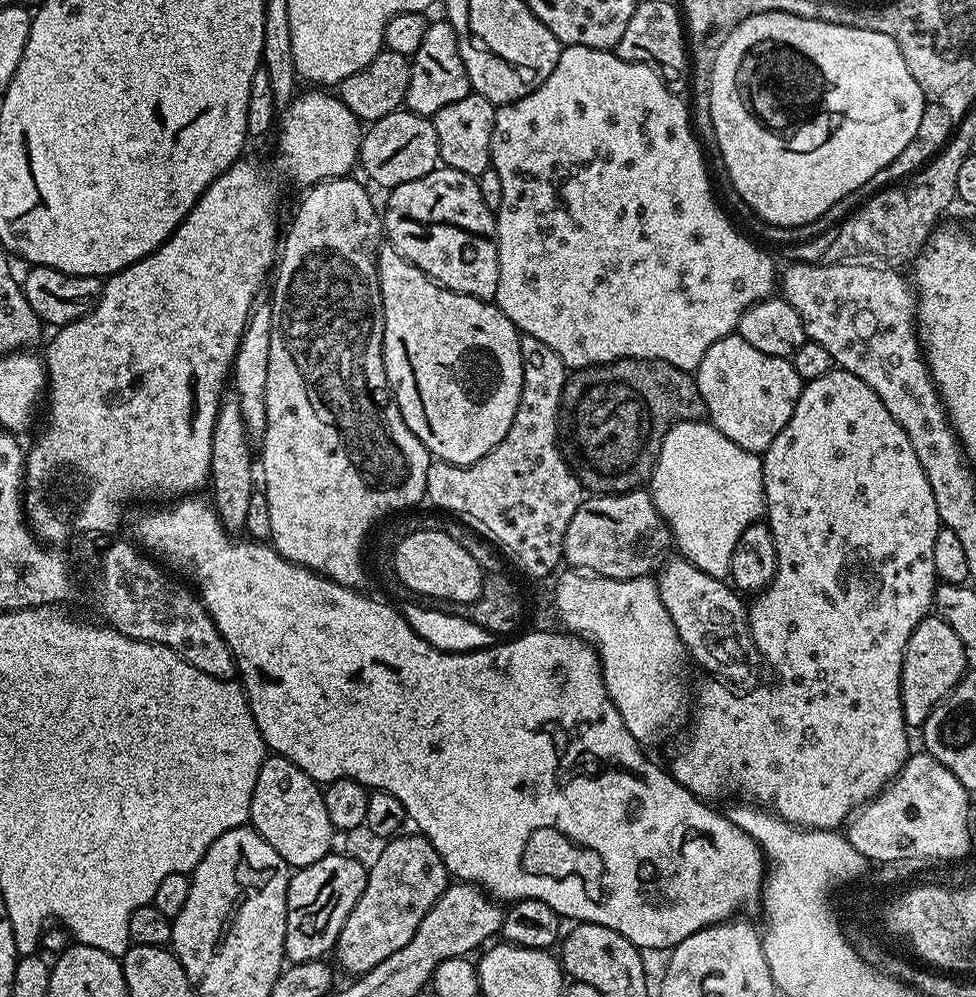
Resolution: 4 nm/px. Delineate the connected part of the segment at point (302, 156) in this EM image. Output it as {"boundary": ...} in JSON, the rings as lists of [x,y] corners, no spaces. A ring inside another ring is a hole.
{"boundary":[[[328,90],[308,91],[312,92],[301,91],[293,96],[287,108],[283,109],[278,124],[280,137],[276,140],[281,166],[288,171],[290,179],[303,186],[348,176],[351,168],[357,167],[362,135],[361,120],[340,101],[339,95],[332,93],[331,96]]]}

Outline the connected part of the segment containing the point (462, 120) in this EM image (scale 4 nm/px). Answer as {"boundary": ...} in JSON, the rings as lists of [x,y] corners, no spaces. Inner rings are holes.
{"boundary":[[[474,91],[468,93],[468,96],[461,98],[458,102],[450,102],[448,106],[442,106],[436,115],[431,117],[434,126],[434,134],[438,134],[438,154],[440,155],[440,164],[446,168],[453,168],[467,176],[479,178],[492,163],[492,135],[494,134],[494,118],[496,117],[497,105],[480,96]]]}

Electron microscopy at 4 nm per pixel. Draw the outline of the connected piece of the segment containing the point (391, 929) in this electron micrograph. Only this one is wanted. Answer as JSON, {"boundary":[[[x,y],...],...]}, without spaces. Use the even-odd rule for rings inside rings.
{"boundary":[[[401,834],[389,839],[385,843],[388,845],[377,854],[376,861],[368,868],[366,886],[338,934],[334,957],[336,956],[337,962],[349,972],[349,977],[362,976],[364,973],[374,970],[374,966],[378,966],[378,962],[386,962],[386,958],[390,958],[390,954],[398,954],[398,950],[402,950],[402,946],[406,946],[406,942],[410,942],[410,938],[414,938],[414,930],[418,930],[418,926],[422,922],[422,918],[426,918],[430,906],[434,906],[434,902],[438,902],[440,895],[448,889],[450,873],[448,867],[442,862],[438,850],[434,850],[434,846],[425,836],[408,835]]]}

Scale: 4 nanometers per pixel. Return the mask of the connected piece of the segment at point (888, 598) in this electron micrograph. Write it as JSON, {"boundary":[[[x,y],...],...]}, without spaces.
{"boundary":[[[833,367],[831,372],[822,374],[822,378],[814,378],[803,385],[793,416],[774,438],[773,444],[762,453],[762,459],[766,523],[774,534],[778,570],[767,588],[753,599],[756,601],[747,605],[748,629],[752,631],[757,653],[762,660],[764,656],[765,662],[772,667],[776,684],[735,696],[719,679],[704,678],[708,680],[694,688],[694,707],[690,712],[692,725],[688,728],[688,737],[677,746],[672,756],[670,771],[680,785],[705,802],[716,802],[727,792],[737,792],[747,803],[774,812],[797,828],[831,832],[839,829],[861,804],[872,800],[887,784],[891,784],[909,758],[910,729],[904,720],[900,693],[902,662],[910,634],[914,634],[918,622],[925,620],[934,608],[938,583],[934,570],[934,538],[938,538],[942,525],[938,506],[934,503],[934,490],[930,490],[930,482],[926,482],[926,470],[922,470],[922,462],[918,462],[918,454],[914,454],[906,430],[890,418],[890,410],[882,406],[882,398],[878,398],[862,378],[850,374],[845,368]]]}

